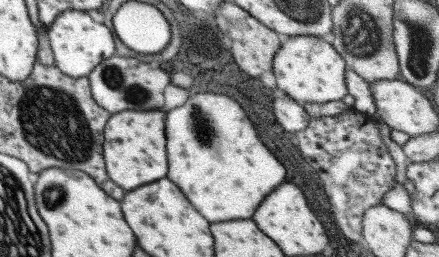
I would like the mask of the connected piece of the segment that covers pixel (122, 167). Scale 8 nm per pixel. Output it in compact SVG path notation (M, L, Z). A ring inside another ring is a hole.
M122 110L109 115L104 126L102 158L106 164L108 178L126 192L142 184L154 182L166 176L166 154L164 154L164 112L162 110Z

